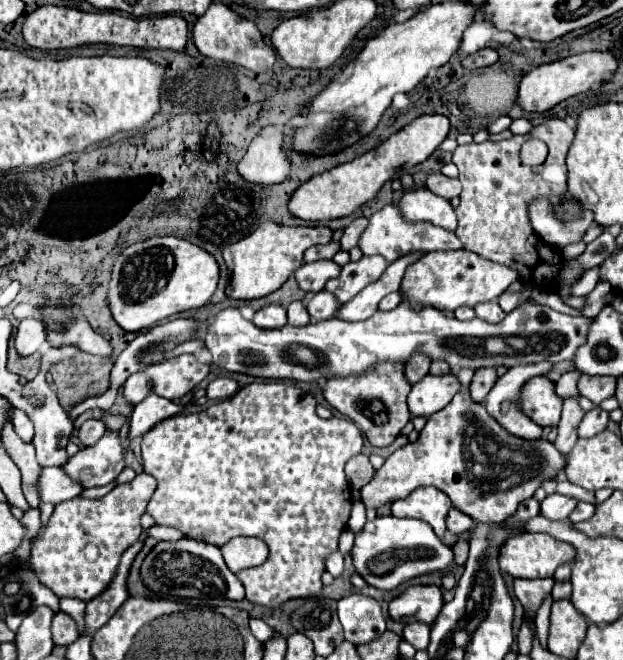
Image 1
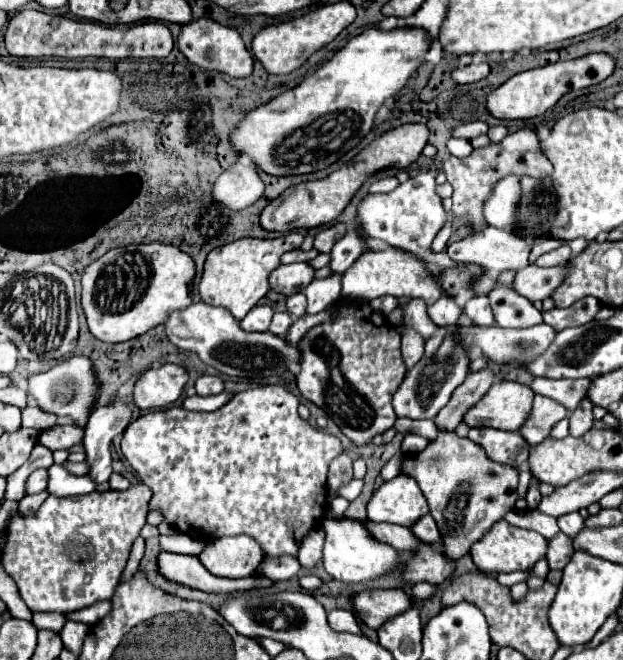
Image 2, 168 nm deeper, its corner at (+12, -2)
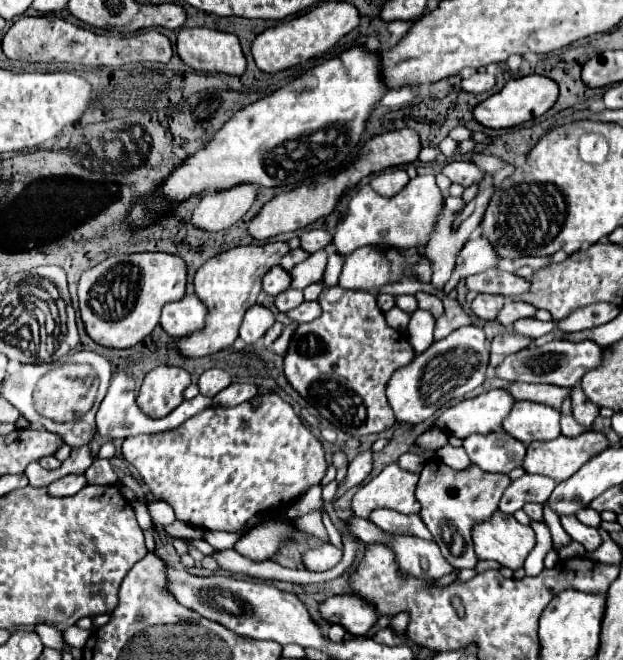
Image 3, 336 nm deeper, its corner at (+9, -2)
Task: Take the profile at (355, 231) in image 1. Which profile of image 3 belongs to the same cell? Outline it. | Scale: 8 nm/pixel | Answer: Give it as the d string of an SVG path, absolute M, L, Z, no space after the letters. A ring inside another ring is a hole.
M305 231L301 233L301 249L307 253L315 253L319 249L327 249L331 245L331 233L327 231Z

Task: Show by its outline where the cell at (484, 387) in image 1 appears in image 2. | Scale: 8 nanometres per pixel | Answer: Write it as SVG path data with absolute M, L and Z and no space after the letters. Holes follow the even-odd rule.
M490 369L470 373L464 379L464 383L460 387L456 387L456 391L452 393L448 407L444 407L444 411L440 411L440 415L436 415L436 419L434 419L436 427L456 429L458 423L462 421L462 417L466 415L466 411L482 399L482 395L492 387L492 383L494 383L494 377L492 377Z

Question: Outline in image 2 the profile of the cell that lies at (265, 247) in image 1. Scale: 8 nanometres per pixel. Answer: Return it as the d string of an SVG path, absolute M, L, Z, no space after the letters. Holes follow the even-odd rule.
M288 233L274 239L252 239L252 237L236 239L218 249L212 249L204 263L204 273L200 281L202 301L208 305L226 307L238 321L244 319L244 315L270 291L268 277L280 265L280 257L282 263L298 263L298 261L312 261L318 255L316 249L312 251L298 249L302 241L304 241L302 233Z

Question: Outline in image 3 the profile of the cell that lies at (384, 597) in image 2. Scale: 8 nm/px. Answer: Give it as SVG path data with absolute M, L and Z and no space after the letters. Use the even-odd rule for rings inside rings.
M357 595L329 597L319 605L319 615L331 625L341 625L347 633L363 637L375 625L377 615L371 605Z

